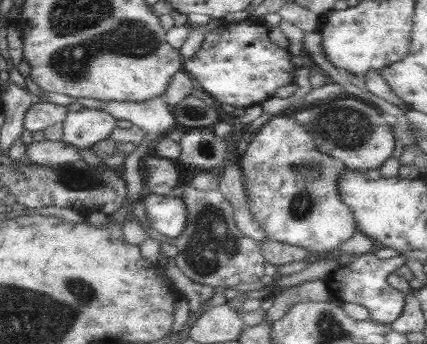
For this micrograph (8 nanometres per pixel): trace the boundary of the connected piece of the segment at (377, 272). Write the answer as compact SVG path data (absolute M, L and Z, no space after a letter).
M372 253L357 255L348 266L339 267L324 279L327 288L342 303L359 304L368 311L368 318L380 324L390 324L400 313L405 303L405 294L387 284L387 277L404 264L404 256L395 255L378 259Z

